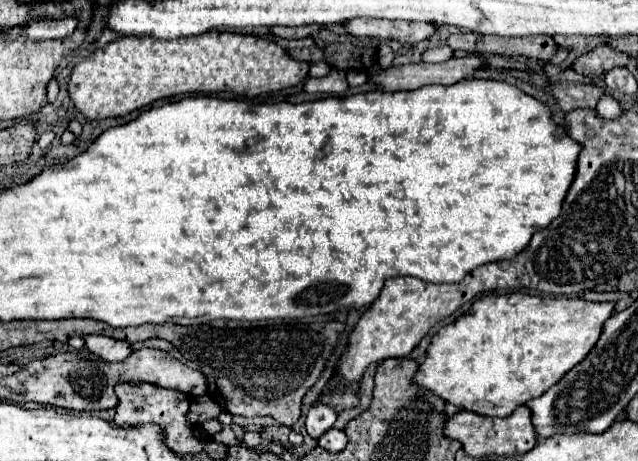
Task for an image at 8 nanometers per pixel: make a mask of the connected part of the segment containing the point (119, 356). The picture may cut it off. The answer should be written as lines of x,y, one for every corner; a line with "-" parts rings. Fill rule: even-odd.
85,336
85,348
91,354
101,356
107,362
121,362
131,354
131,346
123,340
115,340
109,336

